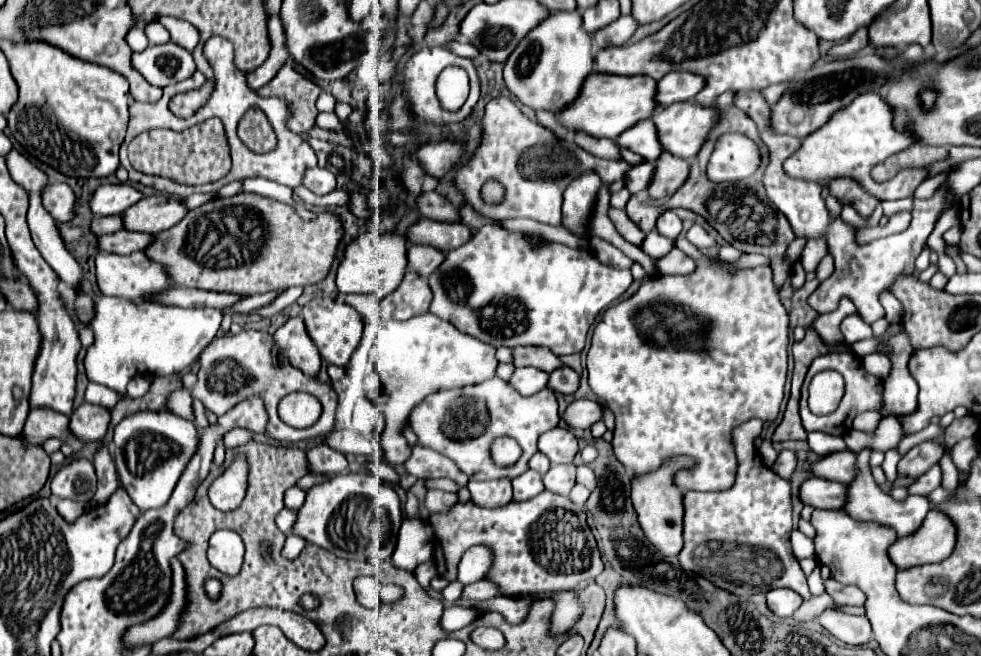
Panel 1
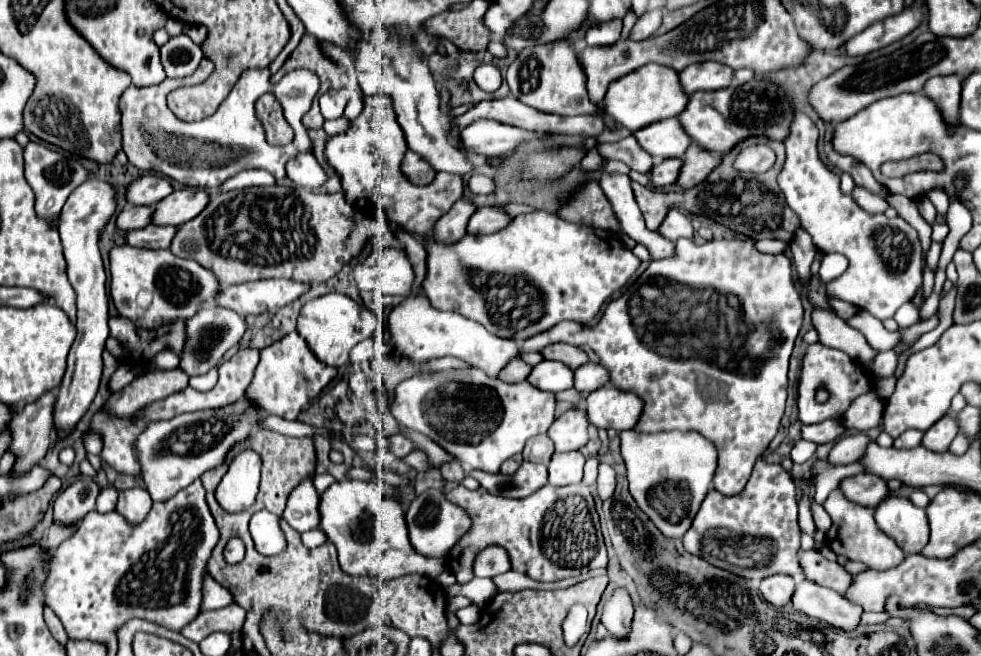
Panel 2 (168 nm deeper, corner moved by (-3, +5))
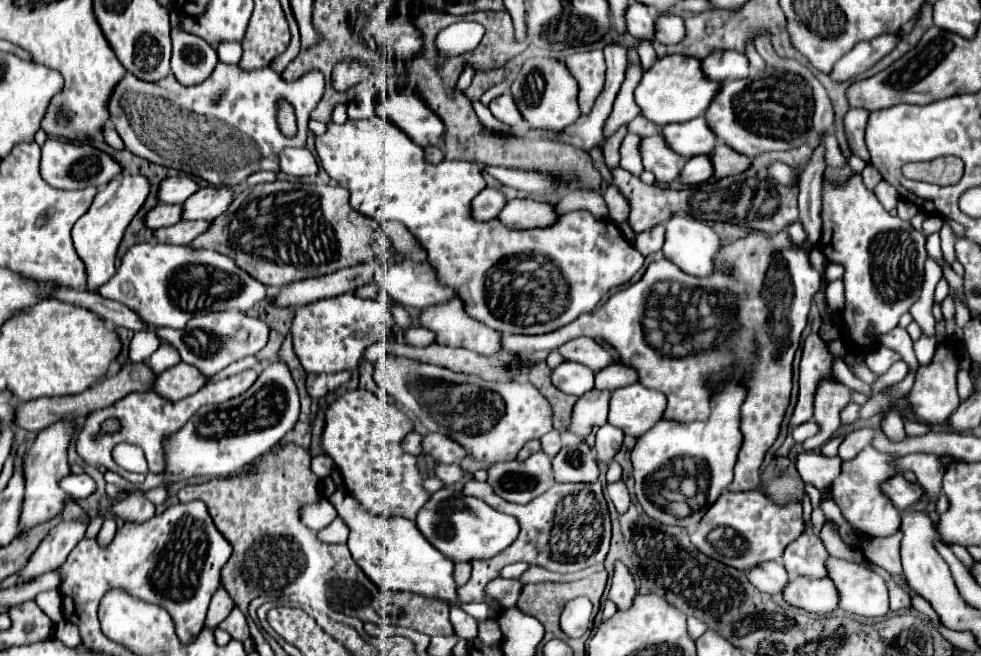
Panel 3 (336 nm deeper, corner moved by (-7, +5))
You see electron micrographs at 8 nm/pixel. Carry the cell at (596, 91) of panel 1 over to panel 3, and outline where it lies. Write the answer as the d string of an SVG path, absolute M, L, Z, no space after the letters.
M675 53L675 55L665 55L663 59L657 59L651 69L643 71L643 77L635 87L633 95L635 95L635 103L641 109L641 115L647 121L663 127L669 123L685 123L703 115L719 87L721 83L707 81L703 77L701 59Z

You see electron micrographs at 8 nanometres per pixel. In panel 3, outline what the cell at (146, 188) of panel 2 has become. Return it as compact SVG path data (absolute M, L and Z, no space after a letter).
M169 177L159 183L157 199L161 203L183 203L197 189L199 189L197 183L191 181L189 177Z

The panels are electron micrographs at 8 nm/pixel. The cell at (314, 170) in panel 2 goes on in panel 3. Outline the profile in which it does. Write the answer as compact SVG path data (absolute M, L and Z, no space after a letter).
M287 149L281 155L281 171L293 177L317 175L317 159L309 149Z

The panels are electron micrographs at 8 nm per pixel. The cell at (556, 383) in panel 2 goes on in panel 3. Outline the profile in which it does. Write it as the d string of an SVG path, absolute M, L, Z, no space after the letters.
M563 361L557 369L553 369L551 373L551 383L569 395L577 395L581 397L583 393L593 389L593 371L581 363L571 363L571 361Z

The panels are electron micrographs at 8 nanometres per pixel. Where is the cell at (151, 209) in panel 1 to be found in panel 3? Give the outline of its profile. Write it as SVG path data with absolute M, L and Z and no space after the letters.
M213 185L203 187L183 203L185 211L181 213L181 219L213 221L229 207L231 199L233 199L233 193L229 187L213 187Z

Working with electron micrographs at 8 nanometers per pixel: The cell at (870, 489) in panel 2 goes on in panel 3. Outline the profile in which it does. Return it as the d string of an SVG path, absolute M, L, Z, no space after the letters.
M895 475L893 479L887 479L885 483L881 483L881 491L885 491L885 495L889 495L889 501L899 511L911 509L913 503L921 497L921 487L905 481L903 475Z

